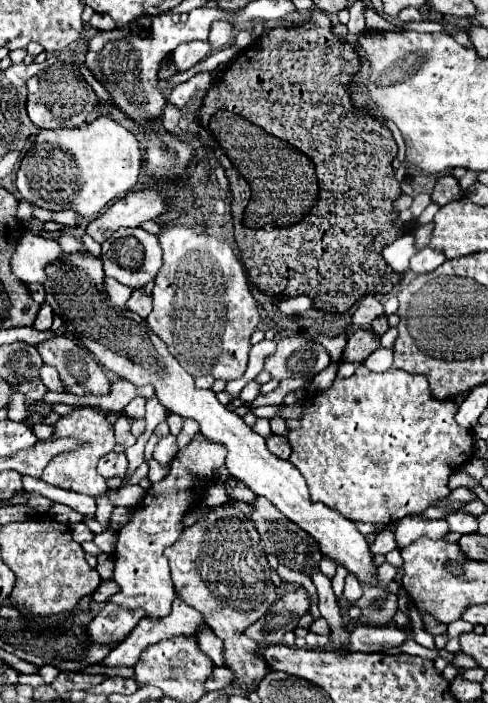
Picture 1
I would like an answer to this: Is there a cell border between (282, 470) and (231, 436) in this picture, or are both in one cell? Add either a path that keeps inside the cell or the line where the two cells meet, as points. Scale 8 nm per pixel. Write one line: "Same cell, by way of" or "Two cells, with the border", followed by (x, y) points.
Same cell, by way of (246, 453)

